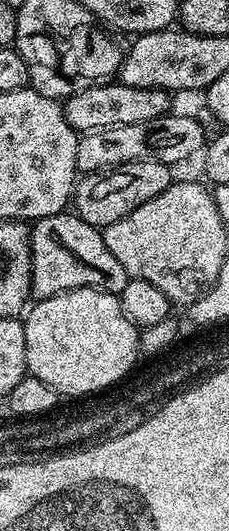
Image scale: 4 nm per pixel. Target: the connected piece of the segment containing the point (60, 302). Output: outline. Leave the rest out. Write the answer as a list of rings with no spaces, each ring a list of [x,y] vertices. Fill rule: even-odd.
[[[75,288],[73,292],[63,292],[54,298],[36,300],[27,309],[22,323],[28,372],[64,398],[88,396],[110,387],[138,361],[138,330],[130,318],[122,314],[119,295],[111,292]]]

